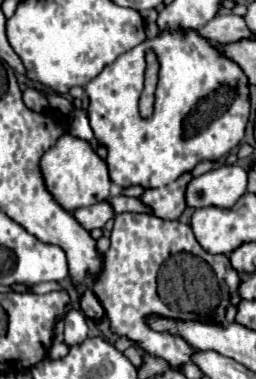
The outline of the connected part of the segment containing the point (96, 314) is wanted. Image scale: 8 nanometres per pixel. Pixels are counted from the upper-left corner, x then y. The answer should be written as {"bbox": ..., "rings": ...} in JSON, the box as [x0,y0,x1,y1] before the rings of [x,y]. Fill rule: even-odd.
{"bbox":[80,292,104,324],"rings":[[[84,292],[82,302],[80,302],[80,308],[82,308],[82,312],[84,312],[88,318],[92,318],[96,324],[104,318],[104,308],[102,308],[102,304],[98,302],[98,298],[94,296],[94,292]]]}

